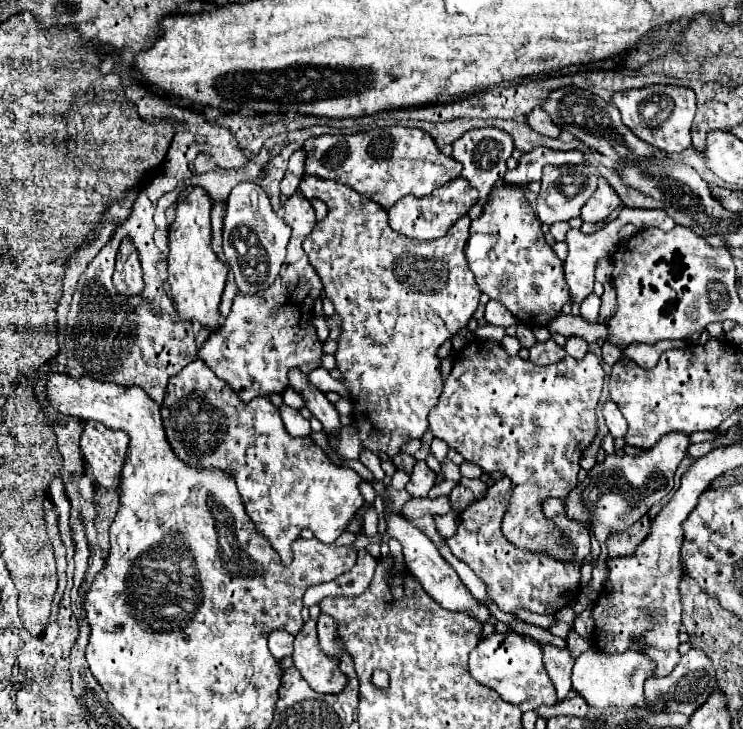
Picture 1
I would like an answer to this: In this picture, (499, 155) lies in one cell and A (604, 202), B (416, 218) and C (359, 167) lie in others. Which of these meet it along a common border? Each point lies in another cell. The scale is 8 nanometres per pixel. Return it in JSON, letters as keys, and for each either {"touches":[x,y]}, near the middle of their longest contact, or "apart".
{"A":"apart","B":{"touches":[471,186]},"C":{"touches":[459,162]}}

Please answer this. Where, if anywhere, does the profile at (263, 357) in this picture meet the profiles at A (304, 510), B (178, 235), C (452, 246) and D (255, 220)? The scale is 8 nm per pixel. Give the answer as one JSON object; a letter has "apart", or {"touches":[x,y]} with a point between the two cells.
{"A":{"touches":[228,384]},"B":{"touches":[219,327]},"C":{"touches":[307,256]},"D":{"touches":[279,269]}}

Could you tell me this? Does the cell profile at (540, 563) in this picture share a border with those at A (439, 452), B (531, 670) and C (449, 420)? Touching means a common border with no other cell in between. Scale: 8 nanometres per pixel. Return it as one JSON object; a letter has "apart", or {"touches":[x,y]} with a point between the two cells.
{"A":"apart","B":"apart","C":{"touches":[547,518]}}

